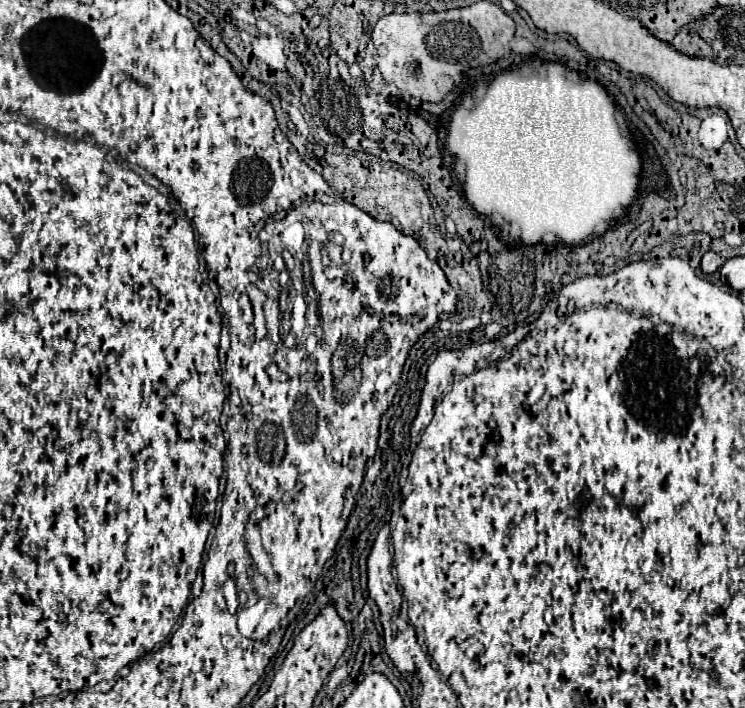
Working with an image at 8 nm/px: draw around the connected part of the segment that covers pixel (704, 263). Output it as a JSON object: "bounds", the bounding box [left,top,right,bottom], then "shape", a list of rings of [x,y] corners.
{"bounds":[701,252,725,274],"shape":[[[707,252],[707,254],[703,256],[703,260],[701,260],[701,270],[703,270],[705,274],[713,274],[713,272],[719,270],[723,264],[725,264],[725,258],[723,258],[723,256],[719,256],[717,252]]]}

